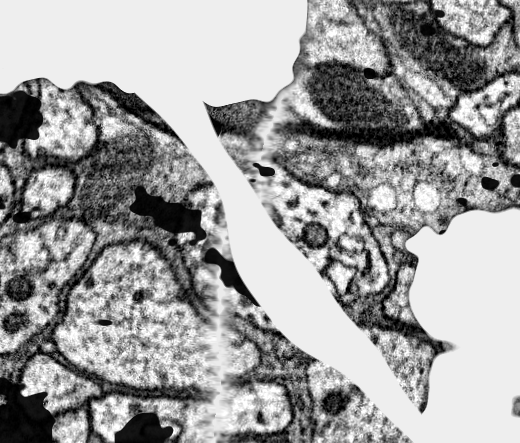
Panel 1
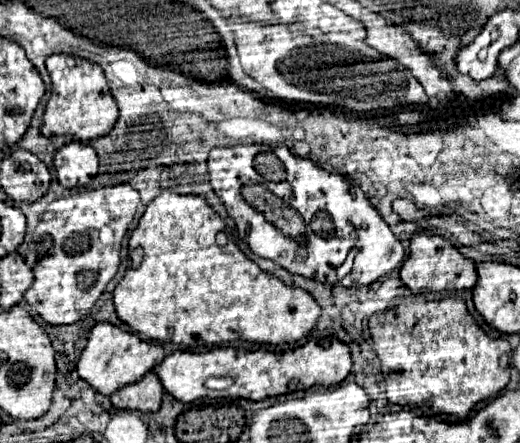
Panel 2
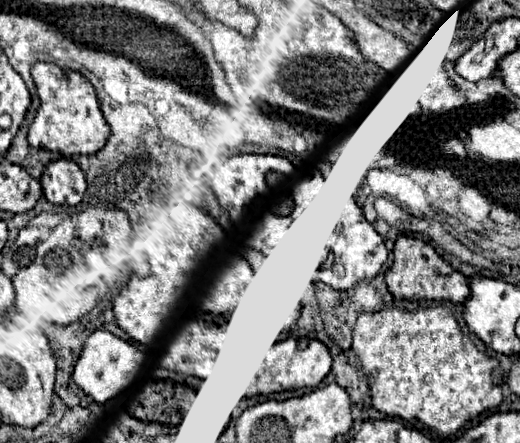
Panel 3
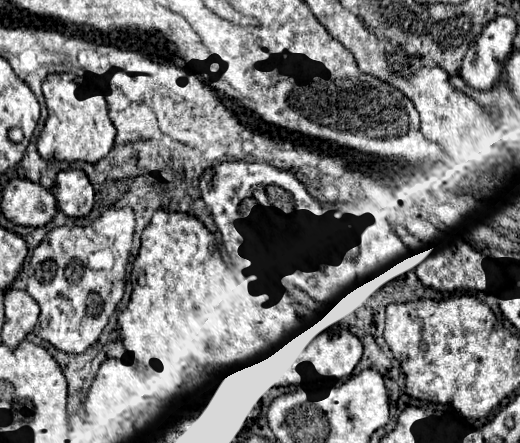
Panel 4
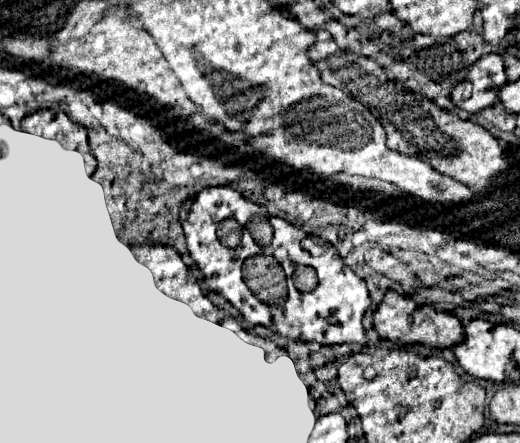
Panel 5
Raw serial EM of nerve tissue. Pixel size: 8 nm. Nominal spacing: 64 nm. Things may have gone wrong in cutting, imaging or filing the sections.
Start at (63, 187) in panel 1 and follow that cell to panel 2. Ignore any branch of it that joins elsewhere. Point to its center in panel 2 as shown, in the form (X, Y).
(76, 164)

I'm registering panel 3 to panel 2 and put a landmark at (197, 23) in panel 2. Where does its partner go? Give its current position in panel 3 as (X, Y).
(193, 45)

